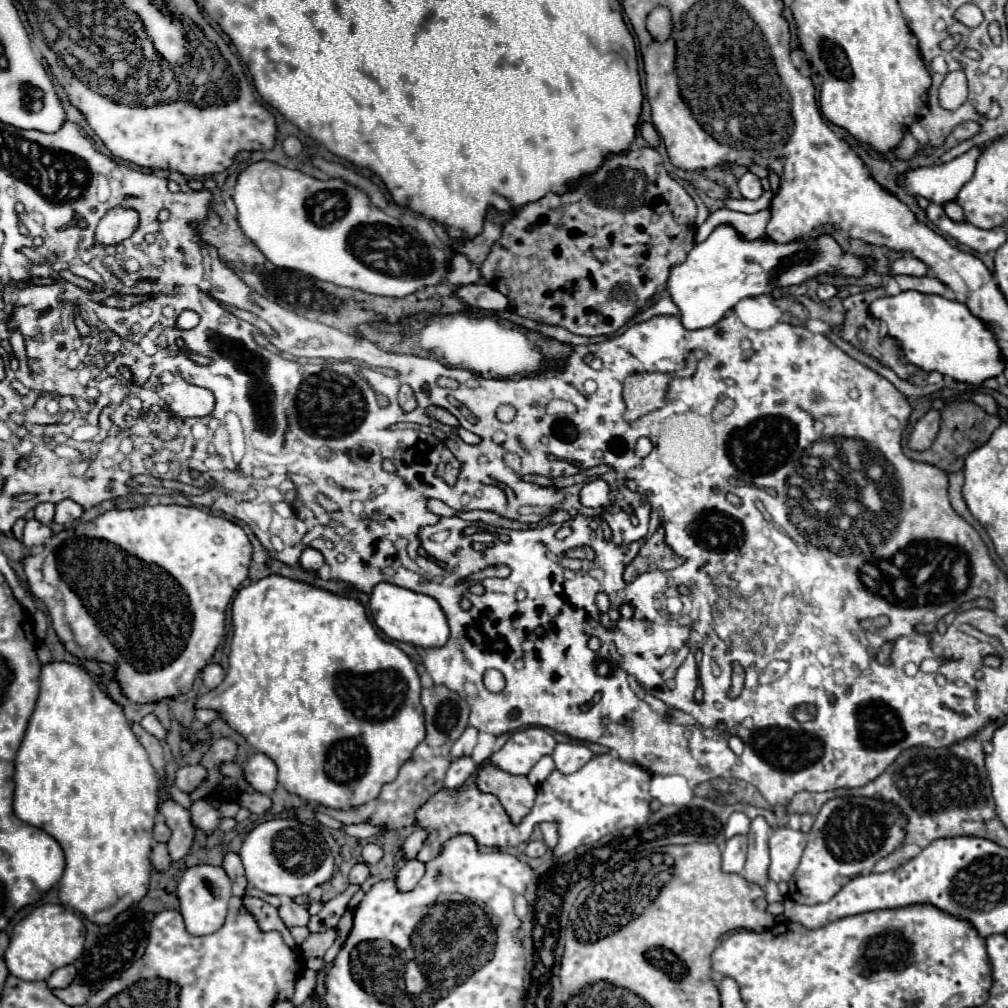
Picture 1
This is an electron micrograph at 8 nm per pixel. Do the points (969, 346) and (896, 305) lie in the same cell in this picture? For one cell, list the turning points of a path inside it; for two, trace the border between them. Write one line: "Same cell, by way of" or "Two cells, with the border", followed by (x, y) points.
Same cell, by way of (931, 323)

